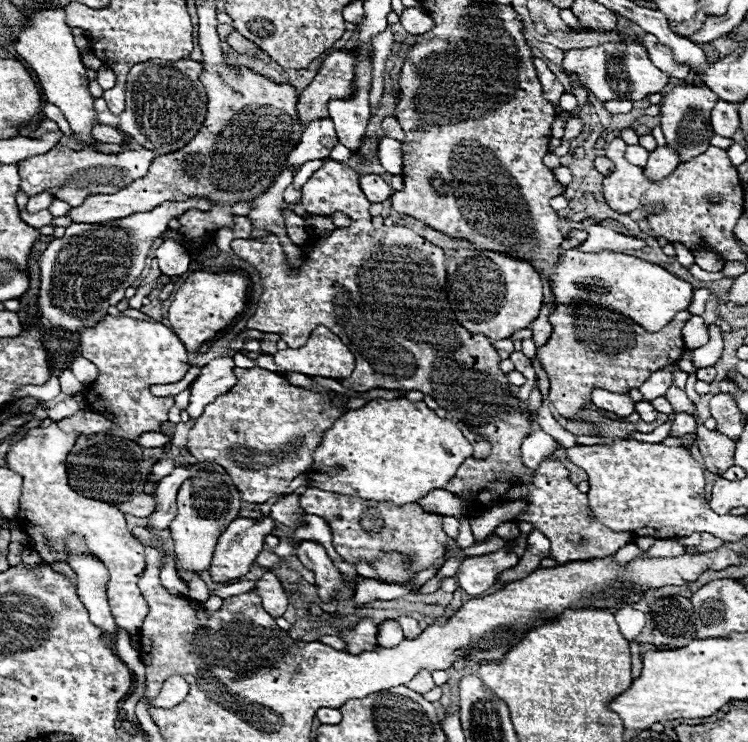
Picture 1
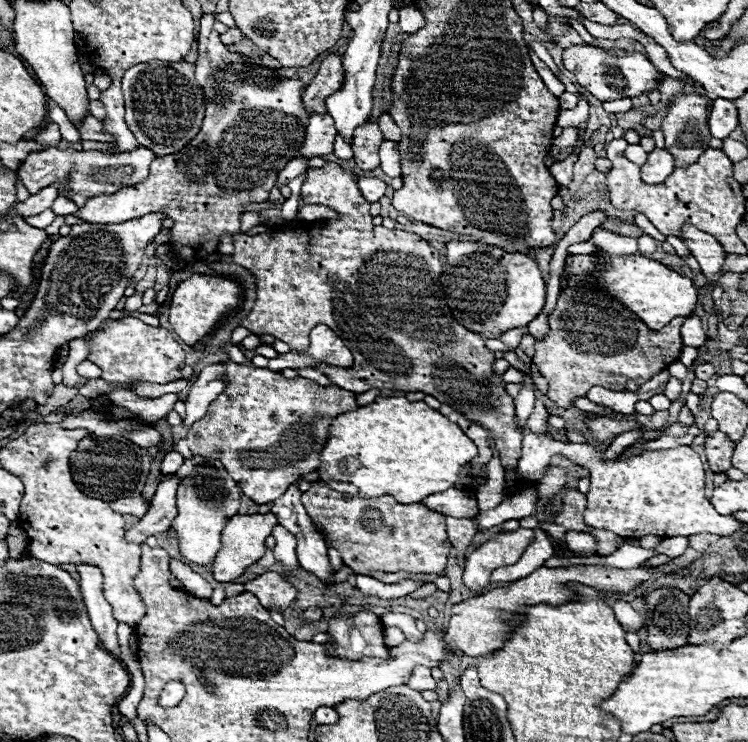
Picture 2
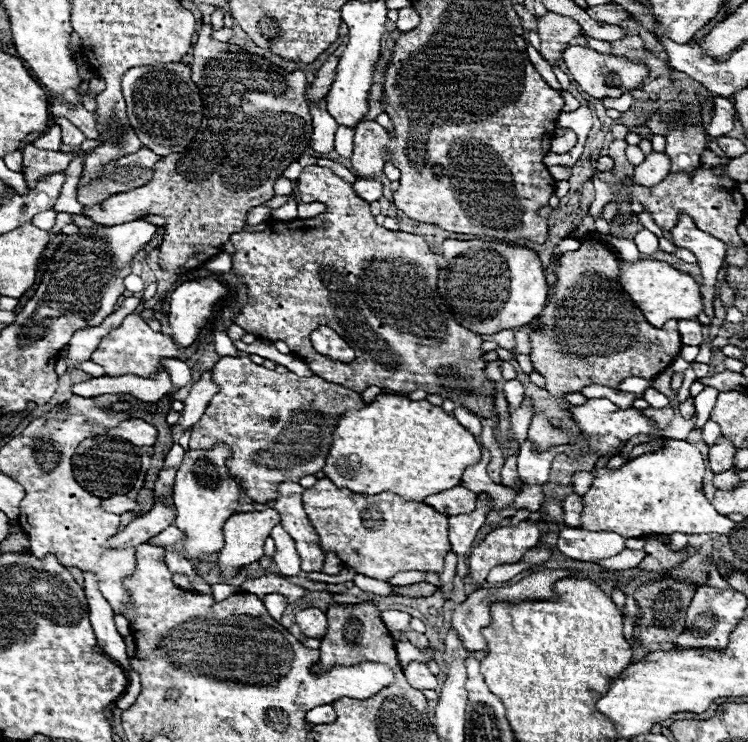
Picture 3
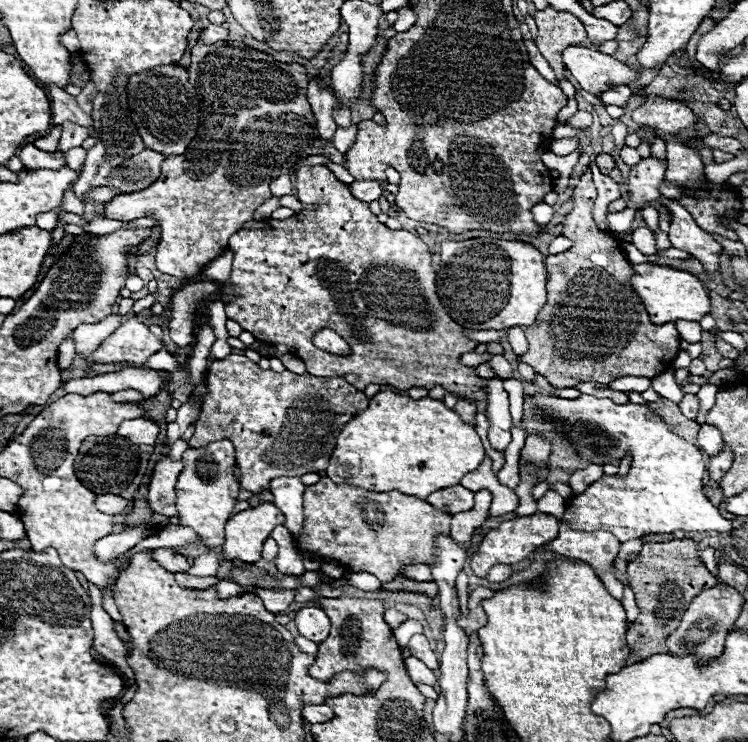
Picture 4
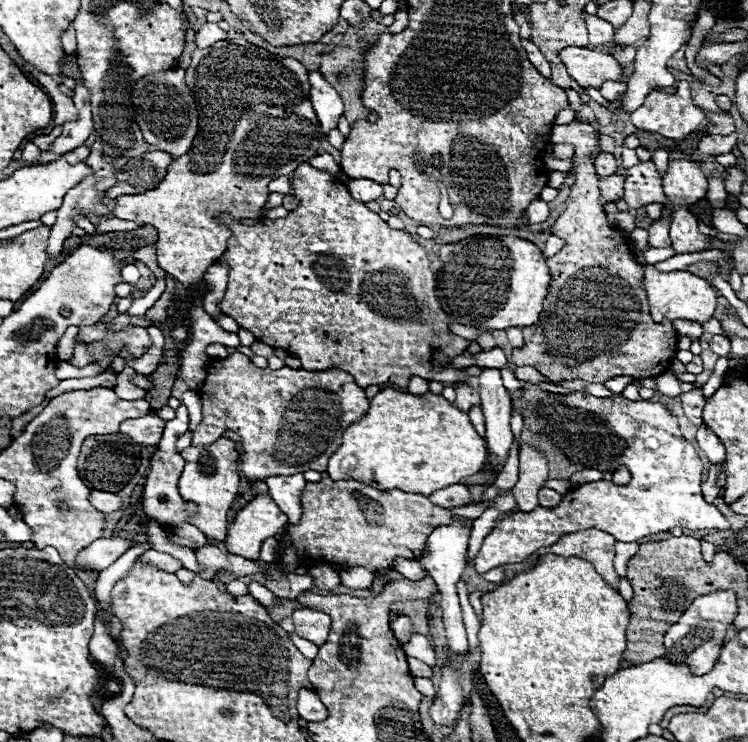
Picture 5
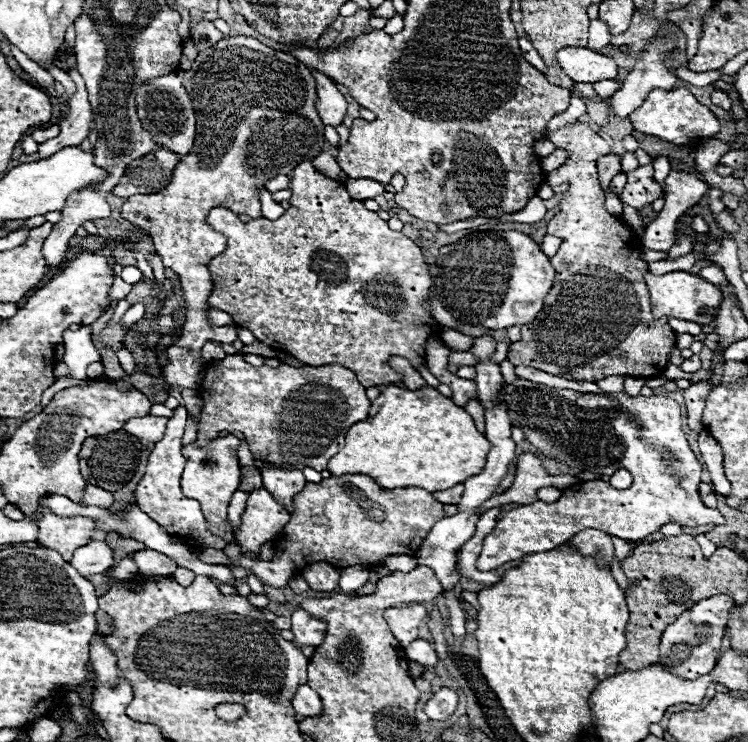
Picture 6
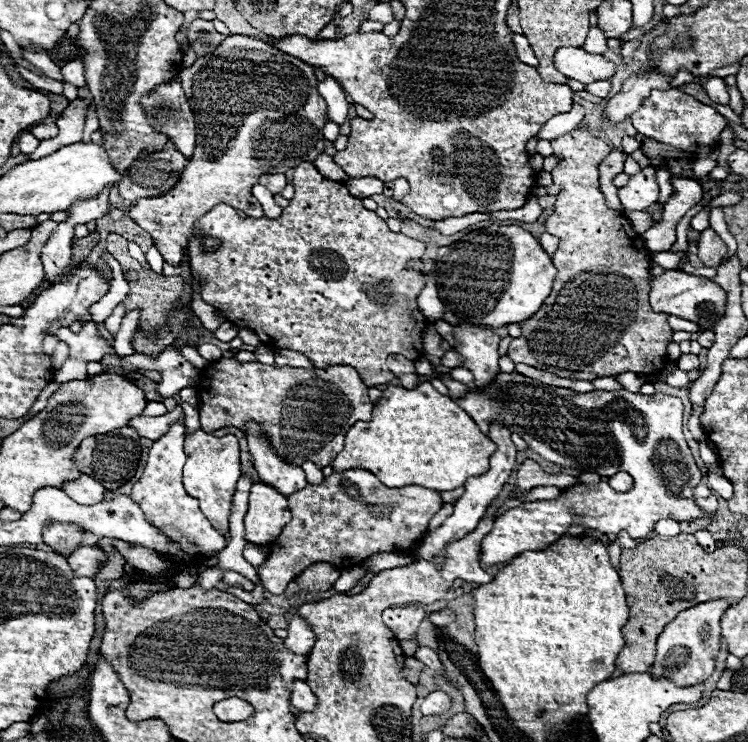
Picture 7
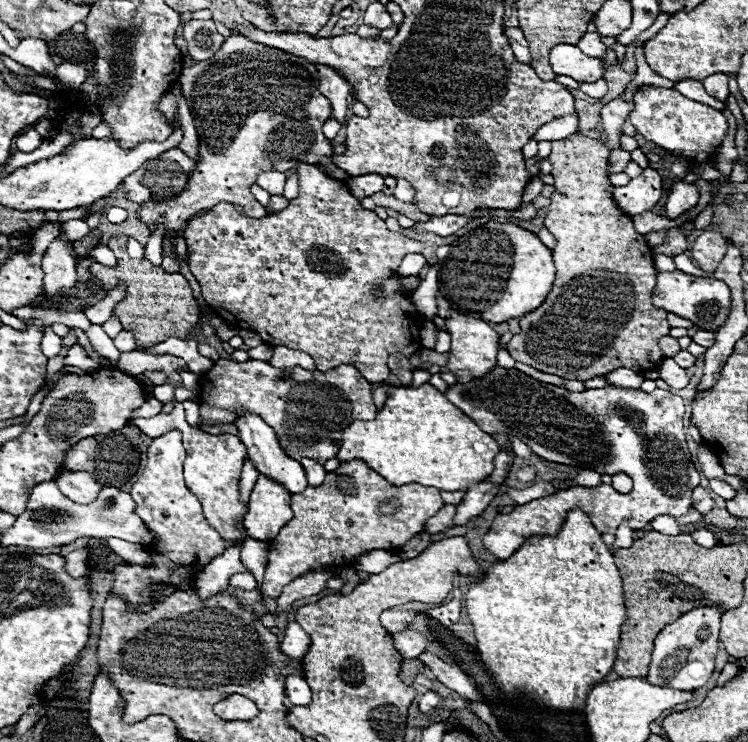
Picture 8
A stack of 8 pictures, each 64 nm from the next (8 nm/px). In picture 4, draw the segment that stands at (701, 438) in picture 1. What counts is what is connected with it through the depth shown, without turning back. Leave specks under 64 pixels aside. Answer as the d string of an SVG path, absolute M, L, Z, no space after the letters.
M728 446L722 448L722 452L714 458L710 458L710 464L708 464L708 474L710 474L710 480L708 480L708 488L704 488L704 494L710 498L714 494L714 490L720 488L720 480L722 476L726 474L726 470L732 466L732 450Z

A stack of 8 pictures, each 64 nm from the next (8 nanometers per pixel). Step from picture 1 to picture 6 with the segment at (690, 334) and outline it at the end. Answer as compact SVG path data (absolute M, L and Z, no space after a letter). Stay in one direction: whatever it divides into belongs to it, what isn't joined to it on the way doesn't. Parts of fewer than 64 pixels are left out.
M670 318L670 326L674 328L674 332L678 334L700 334L700 324L694 324L694 322L688 322L688 320L680 320L680 318Z

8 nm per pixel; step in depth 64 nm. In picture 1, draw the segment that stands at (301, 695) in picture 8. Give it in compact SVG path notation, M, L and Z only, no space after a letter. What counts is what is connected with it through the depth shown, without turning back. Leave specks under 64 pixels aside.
M320 708L316 712L316 718L320 720L320 724L338 724L342 716L338 708Z

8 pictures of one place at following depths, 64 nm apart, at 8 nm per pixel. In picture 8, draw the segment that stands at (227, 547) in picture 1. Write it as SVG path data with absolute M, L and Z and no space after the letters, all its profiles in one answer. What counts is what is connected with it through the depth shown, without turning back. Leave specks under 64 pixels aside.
M260 474L250 494L248 514L244 516L246 534L268 542L278 536L278 530L290 522L290 518L290 492L280 482Z

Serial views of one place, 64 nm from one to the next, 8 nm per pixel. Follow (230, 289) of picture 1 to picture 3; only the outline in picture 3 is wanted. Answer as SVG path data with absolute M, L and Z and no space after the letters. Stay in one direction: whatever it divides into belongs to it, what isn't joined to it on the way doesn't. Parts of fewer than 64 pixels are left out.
M198 278L198 280L190 280L180 284L172 296L170 296L170 328L172 328L172 340L180 346L190 346L196 336L200 334L200 330L212 320L214 316L214 306L218 306L224 298L230 296L230 290L226 284L218 282L218 280L210 280L210 278Z

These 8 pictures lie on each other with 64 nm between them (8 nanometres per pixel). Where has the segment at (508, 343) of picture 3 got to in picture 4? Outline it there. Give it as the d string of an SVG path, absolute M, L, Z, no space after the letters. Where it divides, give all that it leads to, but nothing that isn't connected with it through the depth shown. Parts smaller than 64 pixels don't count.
M464 330L464 336L468 336L474 342L500 342L500 338L506 338L504 330Z

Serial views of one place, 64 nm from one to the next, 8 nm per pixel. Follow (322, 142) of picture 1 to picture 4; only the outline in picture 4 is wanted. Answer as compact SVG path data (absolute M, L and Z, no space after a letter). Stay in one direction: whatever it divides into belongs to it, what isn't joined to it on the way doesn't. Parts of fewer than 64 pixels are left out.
M312 78L308 84L308 100L312 106L312 112L316 116L318 124L318 134L324 140L332 140L336 132L336 122L334 122L334 110L338 110L338 100L330 88L320 88L320 80Z

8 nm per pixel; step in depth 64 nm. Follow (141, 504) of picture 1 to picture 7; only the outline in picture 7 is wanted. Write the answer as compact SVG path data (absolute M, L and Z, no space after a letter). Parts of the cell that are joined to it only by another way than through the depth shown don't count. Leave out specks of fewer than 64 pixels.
M82 474L80 478L76 480L70 480L70 482L64 482L62 486L62 492L66 492L74 502L78 504L96 504L104 498L104 492L106 488L100 486L94 478Z

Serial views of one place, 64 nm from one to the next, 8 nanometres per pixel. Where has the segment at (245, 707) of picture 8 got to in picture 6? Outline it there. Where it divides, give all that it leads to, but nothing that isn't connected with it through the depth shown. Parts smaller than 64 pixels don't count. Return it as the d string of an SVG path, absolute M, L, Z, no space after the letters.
M226 702L226 704L218 704L216 706L216 714L218 714L218 718L232 722L232 720L242 718L246 714L246 708L242 704L230 704L230 702Z

